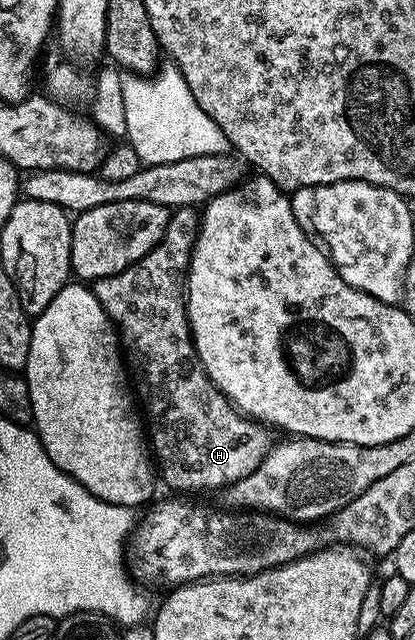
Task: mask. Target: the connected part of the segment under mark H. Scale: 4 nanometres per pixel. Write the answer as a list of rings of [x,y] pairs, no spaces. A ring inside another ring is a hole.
[[[196,207],[172,209],[163,238],[139,263],[114,276],[92,281],[91,284],[95,298],[99,298],[103,310],[119,333],[123,356],[127,361],[136,395],[145,399],[143,412],[147,417],[151,452],[155,457],[160,479],[162,476],[171,487],[178,488],[181,491],[178,493],[181,494],[201,492],[204,488],[224,490],[230,484],[247,478],[247,474],[251,474],[263,462],[263,458],[267,458],[269,449],[275,443],[274,433],[266,425],[250,420],[229,403],[229,399],[213,385],[211,378],[203,371],[197,357],[193,335],[189,332],[189,319],[185,313],[183,285],[200,224],[201,217]]]

